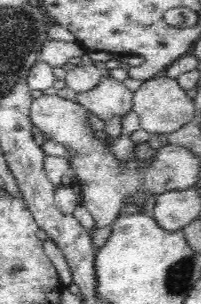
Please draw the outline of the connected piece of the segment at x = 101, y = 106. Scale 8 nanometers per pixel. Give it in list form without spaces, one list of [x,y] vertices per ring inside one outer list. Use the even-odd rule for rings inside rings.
[[[105,72],[97,88],[77,94],[76,98],[106,123],[114,115],[119,115],[122,119],[132,109],[133,94],[123,82],[115,81],[109,72]]]

